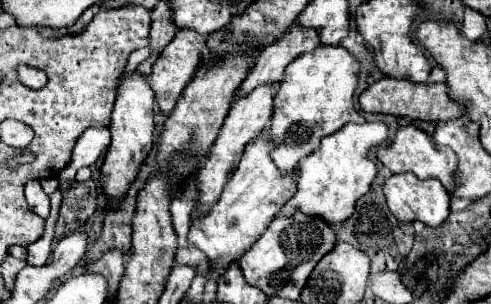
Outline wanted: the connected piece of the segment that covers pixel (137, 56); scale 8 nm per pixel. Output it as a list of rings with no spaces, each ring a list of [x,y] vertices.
[[[149,46],[135,50],[128,58],[127,66],[124,70],[124,76],[130,74],[136,68],[139,66],[139,64],[143,61],[145,61],[151,54],[151,50],[149,49]]]

